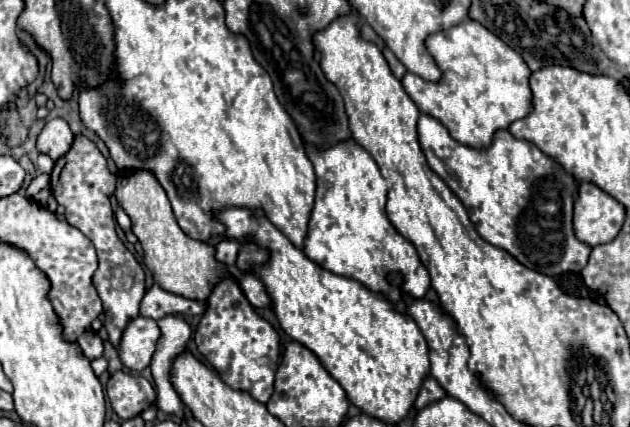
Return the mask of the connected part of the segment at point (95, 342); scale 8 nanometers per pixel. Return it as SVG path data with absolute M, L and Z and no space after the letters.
M85 330L83 336L77 338L77 344L87 360L97 360L103 354L103 342L93 330Z

